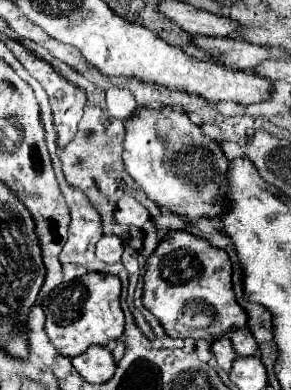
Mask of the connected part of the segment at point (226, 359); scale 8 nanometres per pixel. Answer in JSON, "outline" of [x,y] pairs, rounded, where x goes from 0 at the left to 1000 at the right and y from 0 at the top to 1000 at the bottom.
{"outline":[[[763,862],[763,867],[735,872],[729,877],[729,903],[735,903],[742,923],[749,923],[749,938],[784,954],[797,923],[804,923],[804,892],[790,882],[790,867],[784,862]]]}

